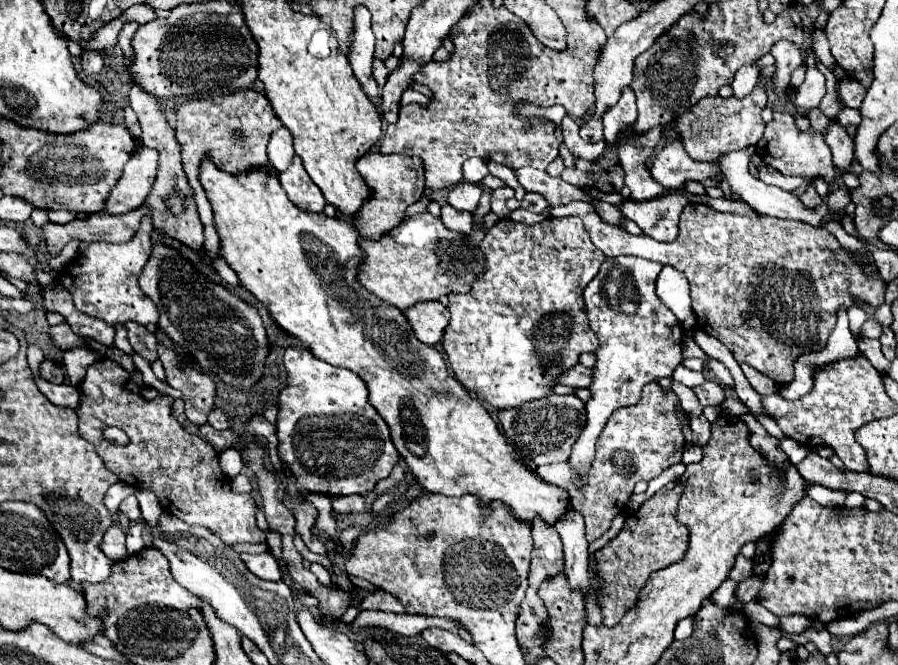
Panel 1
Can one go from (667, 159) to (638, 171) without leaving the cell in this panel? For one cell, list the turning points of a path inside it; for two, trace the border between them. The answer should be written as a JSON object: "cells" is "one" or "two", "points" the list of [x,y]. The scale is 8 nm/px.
{"cells":"two","points":[[657,152],[656,155],[652,158],[652,160],[650,160],[650,174],[656,182],[660,183],[664,188],[671,190]]}

